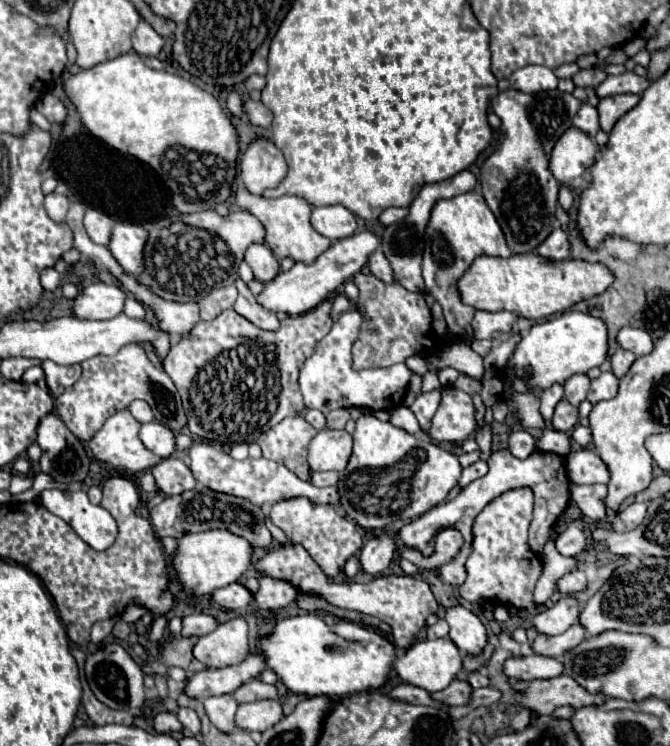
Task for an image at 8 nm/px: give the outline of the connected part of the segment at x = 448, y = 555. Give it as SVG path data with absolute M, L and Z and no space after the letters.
M444 529L444 533L438 533L434 539L434 553L432 557L424 557L422 553L414 551L414 549L406 549L400 547L398 555L412 561L416 567L424 569L424 571L432 571L438 573L438 569L446 563L450 563L462 549L464 545L464 537L460 535L460 531L456 529Z

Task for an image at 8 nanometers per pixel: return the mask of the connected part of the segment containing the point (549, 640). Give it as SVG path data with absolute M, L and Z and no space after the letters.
M576 623L572 625L568 631L556 635L556 637L548 637L544 633L540 633L534 643L532 643L532 649L538 653L538 655L546 655L546 657L560 657L564 655L566 651L574 649L586 635L586 629Z

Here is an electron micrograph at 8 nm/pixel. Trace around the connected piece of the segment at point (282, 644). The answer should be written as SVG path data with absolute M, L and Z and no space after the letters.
M316 613L308 615L294 615L294 617L284 617L278 619L270 633L260 637L258 647L262 655L266 657L268 667L282 679L282 683L302 695L324 695L324 697L344 697L350 693L360 693L368 689L380 689L388 679L390 673L394 671L394 659L396 659L396 647L390 643L386 637L376 633L370 627L364 627L360 623L352 621L336 621L334 625L326 625Z

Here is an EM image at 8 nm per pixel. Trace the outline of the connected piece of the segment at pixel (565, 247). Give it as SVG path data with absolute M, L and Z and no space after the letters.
M554 229L536 249L534 253L538 253L540 257L546 257L546 259L554 259L554 261L560 261L560 259L566 259L570 255L570 245L568 245L568 237L562 229Z

